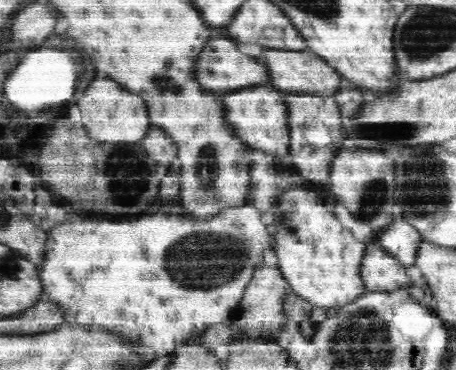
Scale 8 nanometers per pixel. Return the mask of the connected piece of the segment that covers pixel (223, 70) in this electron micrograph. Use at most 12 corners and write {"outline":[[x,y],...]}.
{"outline":[[214,38],[198,78],[209,91],[270,84],[270,66]]}

